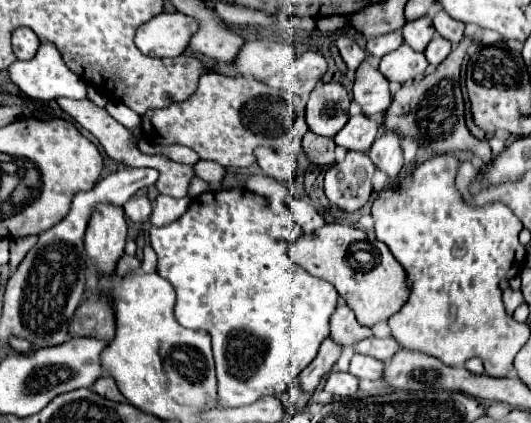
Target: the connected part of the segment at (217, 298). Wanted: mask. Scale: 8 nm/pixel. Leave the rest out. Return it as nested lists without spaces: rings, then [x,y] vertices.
[[[243,187],[207,191],[191,201],[187,213],[183,217],[179,217],[179,221],[173,221],[171,225],[165,225],[165,227],[151,227],[149,229],[151,247],[159,257],[157,273],[161,277],[165,277],[175,287],[175,293],[177,293],[175,307],[173,307],[177,323],[181,323],[187,329],[207,331],[213,339],[213,355],[215,355],[217,381],[219,381],[219,407],[241,407],[241,405],[255,403],[257,399],[261,399],[265,395],[275,395],[275,393],[287,391],[291,387],[291,383],[299,377],[299,373],[313,361],[313,357],[319,351],[319,345],[331,335],[329,321],[331,321],[333,311],[337,309],[337,291],[331,283],[309,275],[303,267],[291,263],[291,259],[287,257],[287,245],[291,245],[291,241],[295,241],[295,237],[299,237],[299,233],[301,233],[301,227],[291,217],[291,211],[287,205],[273,207],[265,197],[251,193]]]

